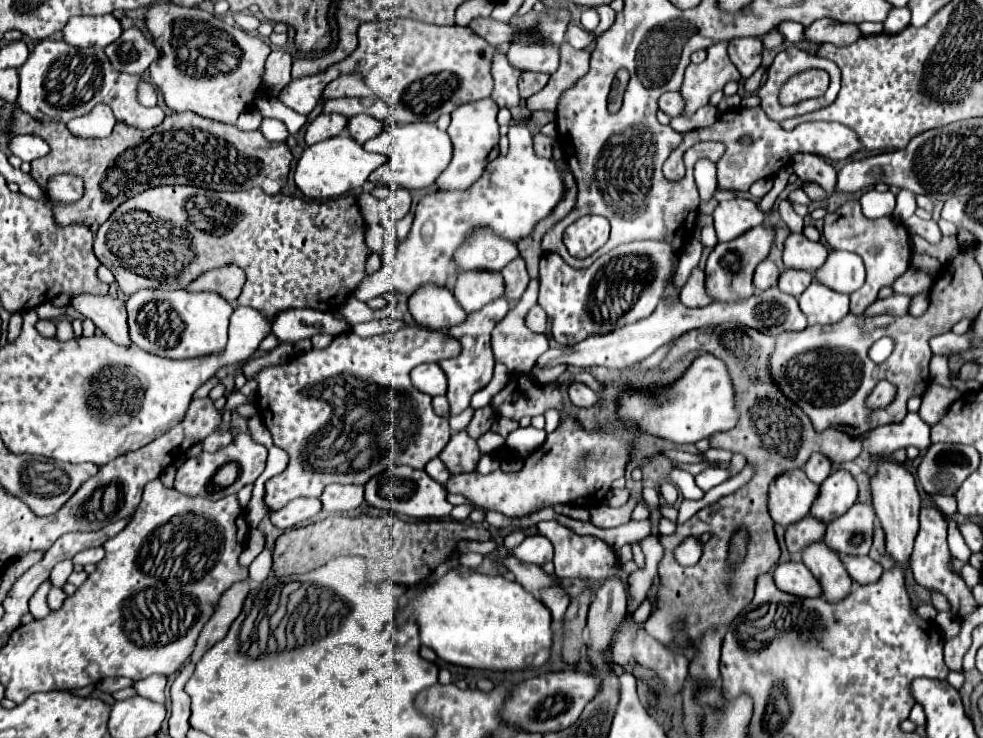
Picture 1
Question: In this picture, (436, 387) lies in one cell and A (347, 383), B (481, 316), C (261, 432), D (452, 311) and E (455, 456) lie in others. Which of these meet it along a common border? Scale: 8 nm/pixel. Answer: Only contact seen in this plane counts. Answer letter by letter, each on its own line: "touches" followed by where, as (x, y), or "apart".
A: touches (412, 383)
B: touches (446, 377)
C: apart
D: apart
E: apart

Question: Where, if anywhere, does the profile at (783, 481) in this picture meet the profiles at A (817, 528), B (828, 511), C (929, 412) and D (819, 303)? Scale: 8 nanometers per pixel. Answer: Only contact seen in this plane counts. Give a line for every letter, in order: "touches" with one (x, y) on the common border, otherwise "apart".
A: touches (797, 521)
B: touches (814, 499)
C: apart
D: apart

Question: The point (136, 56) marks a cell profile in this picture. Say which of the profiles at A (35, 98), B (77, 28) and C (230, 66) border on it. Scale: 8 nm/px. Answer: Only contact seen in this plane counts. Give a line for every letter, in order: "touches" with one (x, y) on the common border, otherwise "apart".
A: touches (119, 70)
B: touches (114, 40)
C: touches (157, 52)

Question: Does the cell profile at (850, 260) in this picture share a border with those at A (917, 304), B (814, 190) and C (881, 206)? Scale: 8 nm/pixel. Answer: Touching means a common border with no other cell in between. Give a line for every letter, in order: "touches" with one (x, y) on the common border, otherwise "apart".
A: apart
B: apart
C: apart

